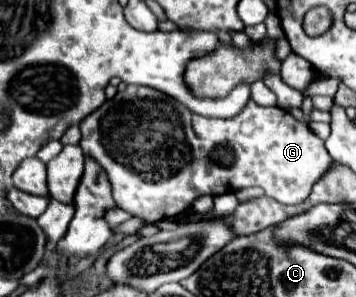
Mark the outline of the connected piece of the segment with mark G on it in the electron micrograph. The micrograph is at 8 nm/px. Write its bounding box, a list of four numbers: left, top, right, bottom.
[79,86,333,222]

